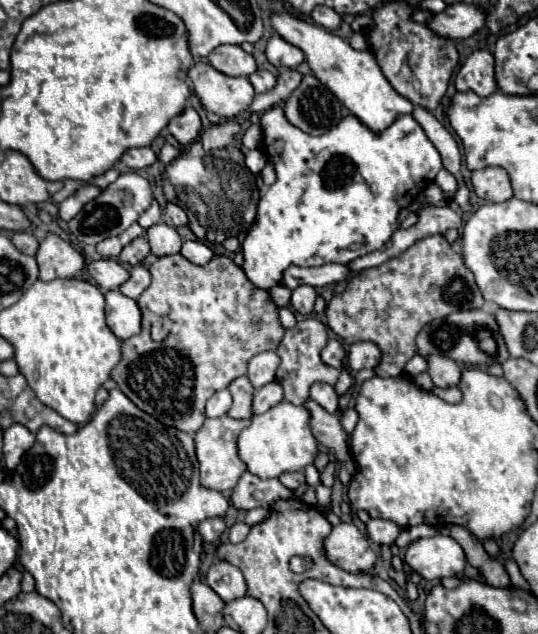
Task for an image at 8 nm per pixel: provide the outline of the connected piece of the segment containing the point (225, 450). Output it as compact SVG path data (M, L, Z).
M229 415L217 417L217 419L205 419L203 427L195 433L195 447L197 447L197 459L201 465L201 483L207 489L215 491L227 491L233 489L239 481L239 477L247 471L247 465L237 455L237 437L239 433L249 427L249 419L231 419Z

